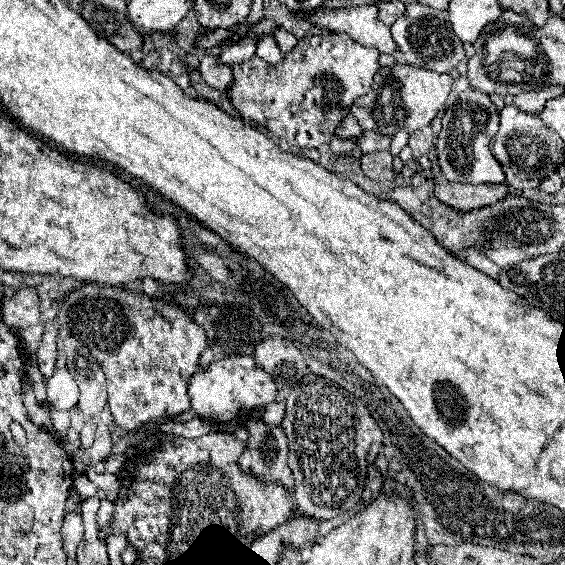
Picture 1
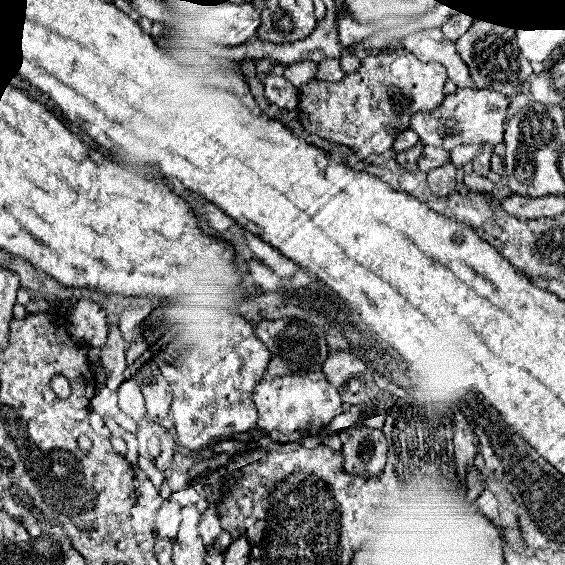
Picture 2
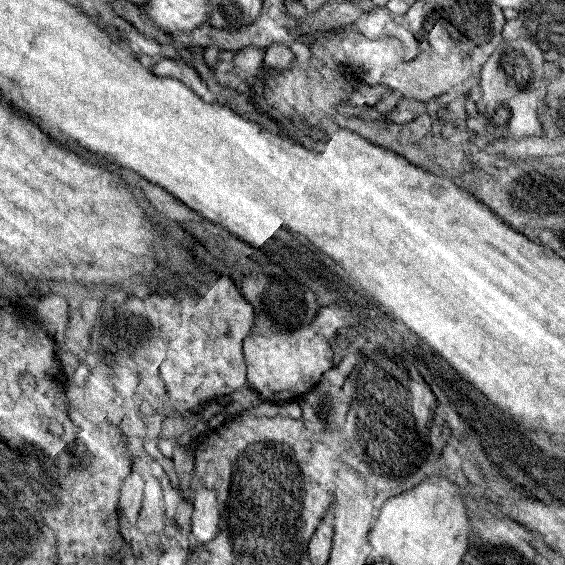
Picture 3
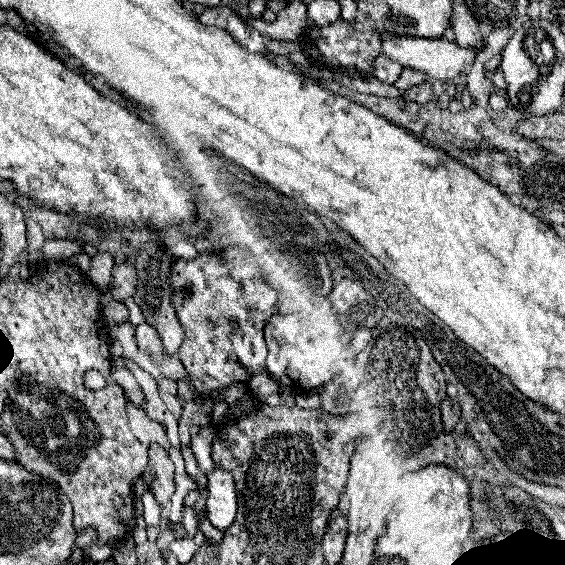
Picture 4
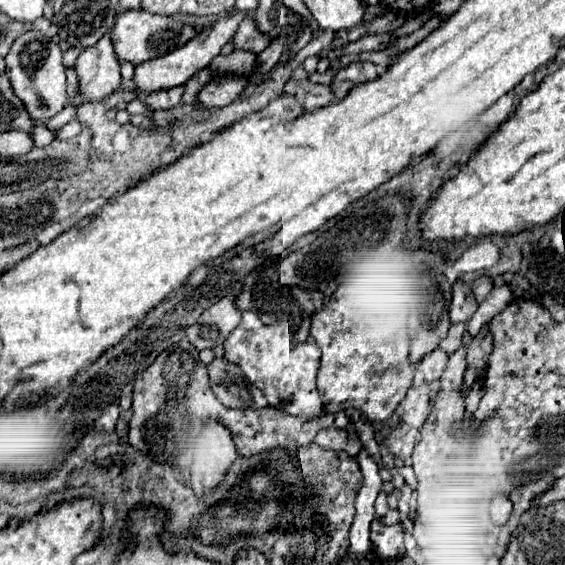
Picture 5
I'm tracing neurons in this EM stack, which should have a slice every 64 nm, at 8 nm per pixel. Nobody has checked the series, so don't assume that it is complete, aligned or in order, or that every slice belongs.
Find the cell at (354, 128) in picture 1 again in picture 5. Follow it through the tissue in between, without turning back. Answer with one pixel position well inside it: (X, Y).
(198, 80)

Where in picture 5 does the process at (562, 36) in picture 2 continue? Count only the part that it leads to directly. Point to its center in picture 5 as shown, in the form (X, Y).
(23, 0)

